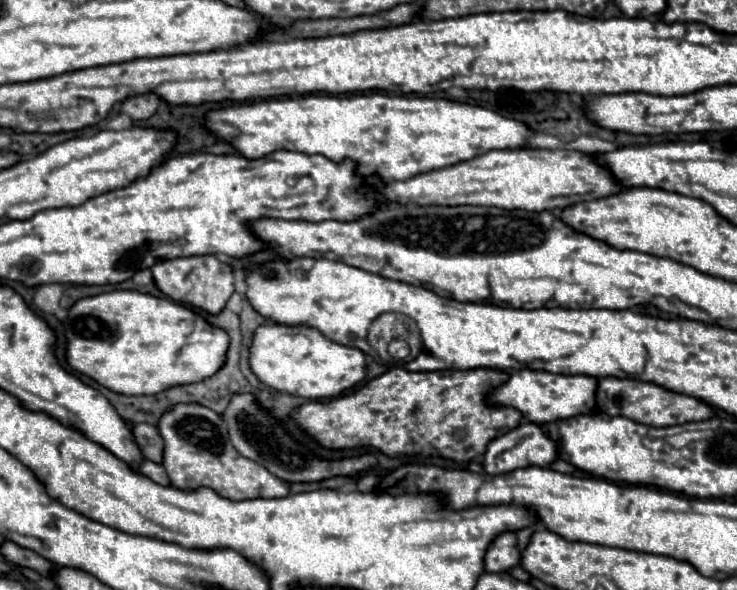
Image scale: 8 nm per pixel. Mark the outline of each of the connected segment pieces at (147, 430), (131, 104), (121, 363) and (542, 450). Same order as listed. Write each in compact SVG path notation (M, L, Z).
M133 424L133 436L135 436L135 442L137 442L143 458L161 464L163 440L161 440L157 428L151 424Z
M155 94L133 96L133 98L127 98L121 104L121 114L127 114L133 122L147 120L147 118L151 118L155 114L155 110L157 110L159 104L161 104L161 98L155 96Z
M113 290L75 302L65 320L65 336L71 368L113 392L129 396L157 394L171 386L201 382L223 368L229 350L229 334L223 328L209 324L201 314L179 302L135 290Z
M525 422L513 430L509 430L507 434L491 440L485 458L483 458L483 466L485 472L489 474L504 474L515 470L515 468L527 468L527 466L541 466L547 468L555 458L557 458L557 450L559 450L559 442L553 440L541 424L533 424L533 422Z

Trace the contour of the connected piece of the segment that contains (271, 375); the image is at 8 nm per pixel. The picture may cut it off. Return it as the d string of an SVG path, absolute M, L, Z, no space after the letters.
M263 324L257 328L253 344L251 344L251 370L257 374L261 382L267 386L289 392L293 396L301 398L311 398L311 400L321 400L321 398L337 398L343 392L351 390L365 378L365 354L359 348L349 348L337 342L327 340L319 330L307 328L307 326L281 326L281 324Z

